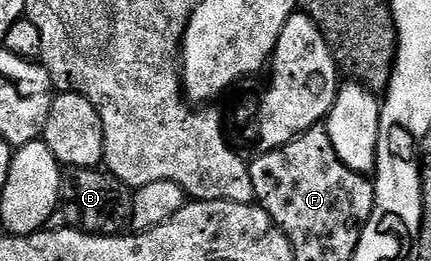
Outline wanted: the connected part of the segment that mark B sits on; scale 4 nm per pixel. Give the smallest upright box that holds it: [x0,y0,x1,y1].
[61,168,133,236]

